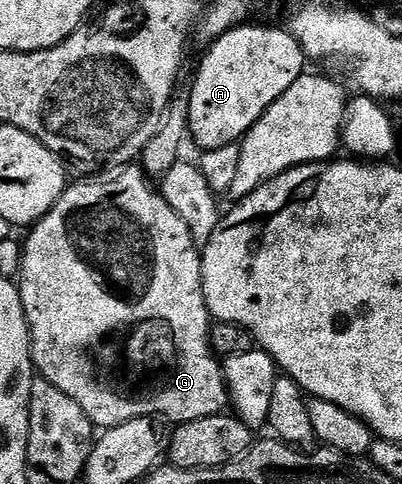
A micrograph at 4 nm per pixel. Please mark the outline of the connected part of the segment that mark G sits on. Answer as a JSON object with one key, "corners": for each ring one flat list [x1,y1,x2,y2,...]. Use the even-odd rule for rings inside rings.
{"corners":[[127,165,122,169,116,170,112,175,115,175,112,179,103,179,107,177,95,177,90,181,79,181,83,183,72,182,67,190,64,191,62,197,60,197,53,205,53,209,49,209,49,213,45,213,45,217,41,217,38,223,34,224,34,226,26,232,26,235,28,235,27,240,23,243,23,260,19,263,19,279,17,278,17,286,19,288,19,297,21,299,21,305,23,306,23,312,27,318,27,328,31,334,31,362,34,370,38,372,42,378,49,380,53,385,57,385,57,389,61,389,61,393,69,393,69,397,73,397,73,401,77,401,77,405,81,405,81,409,85,409,85,413,91,418,92,424,99,429,116,427,122,423,128,423,134,419,142,419,144,417,162,417,164,420,172,419,172,424,178,425,181,423,188,423,189,421,204,419,205,417,213,417,214,415,226,412,229,407,227,382,223,376,222,362,220,362,215,352,211,349,210,334,213,316,211,312,207,310,207,302,203,296,203,261,200,248,191,236,190,229,187,227,185,221,173,211,169,202,165,201,165,197,156,190,152,180,144,175,142,166]]}

